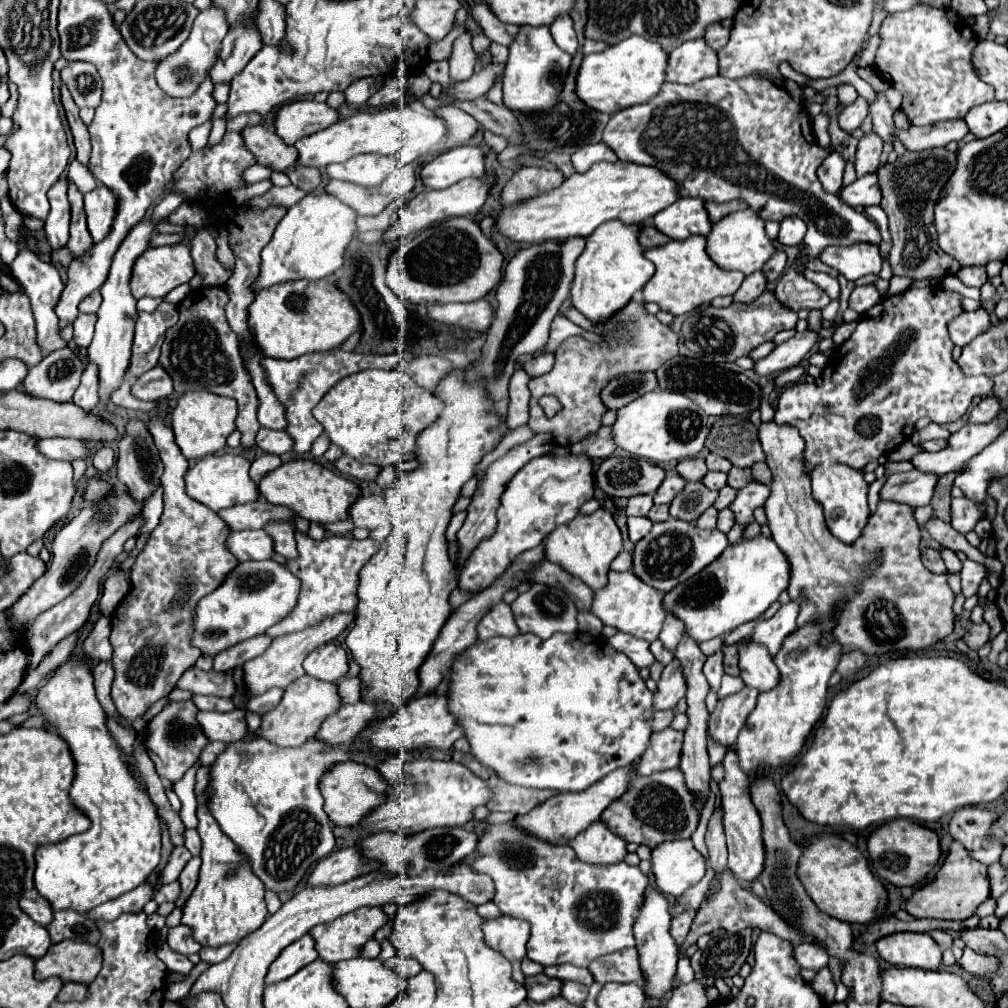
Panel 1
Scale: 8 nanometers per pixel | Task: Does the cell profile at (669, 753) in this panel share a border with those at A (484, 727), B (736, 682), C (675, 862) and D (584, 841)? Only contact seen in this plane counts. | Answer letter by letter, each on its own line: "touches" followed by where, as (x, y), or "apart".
A: touches (645, 750)
B: apart
C: apart
D: apart

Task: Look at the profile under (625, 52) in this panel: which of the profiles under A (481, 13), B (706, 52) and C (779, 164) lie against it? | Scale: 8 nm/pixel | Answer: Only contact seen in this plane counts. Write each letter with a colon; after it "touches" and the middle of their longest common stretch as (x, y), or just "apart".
A: apart
B: touches (666, 67)
C: touches (639, 103)

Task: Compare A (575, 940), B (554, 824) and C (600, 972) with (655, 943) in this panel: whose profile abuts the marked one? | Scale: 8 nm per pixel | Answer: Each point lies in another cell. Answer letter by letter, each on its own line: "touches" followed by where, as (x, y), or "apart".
A: touches (634, 917)
B: apart
C: touches (639, 962)

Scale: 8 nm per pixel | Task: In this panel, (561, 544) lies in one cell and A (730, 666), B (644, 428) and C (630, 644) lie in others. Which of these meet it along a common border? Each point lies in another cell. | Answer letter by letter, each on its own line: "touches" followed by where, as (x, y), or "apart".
A: apart
B: apart
C: apart

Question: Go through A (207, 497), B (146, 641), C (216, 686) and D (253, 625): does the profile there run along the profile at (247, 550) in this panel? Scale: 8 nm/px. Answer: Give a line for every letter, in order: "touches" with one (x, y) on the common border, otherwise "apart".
A: apart
B: touches (228, 549)
C: apart
D: touches (254, 560)

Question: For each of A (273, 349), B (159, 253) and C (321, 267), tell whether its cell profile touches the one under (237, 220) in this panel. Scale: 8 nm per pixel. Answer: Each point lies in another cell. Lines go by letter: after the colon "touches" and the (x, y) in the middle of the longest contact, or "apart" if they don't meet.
A: touches (247, 322)
B: apart
C: touches (263, 248)

